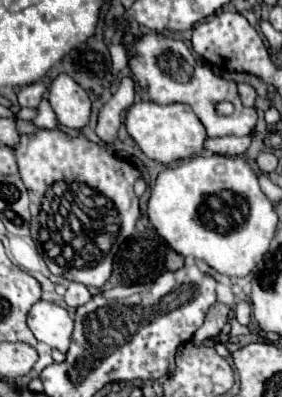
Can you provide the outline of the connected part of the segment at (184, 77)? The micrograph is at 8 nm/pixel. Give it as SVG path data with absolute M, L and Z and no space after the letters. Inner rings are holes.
M144 34L142 38L136 40L134 50L128 52L128 66L134 76L134 80L142 86L142 90L150 96L152 102L156 104L188 104L194 114L202 120L206 134L210 138L218 136L250 136L250 132L256 126L256 110L246 108L240 102L236 84L226 78L218 78L212 74L212 70L196 60L188 46L182 40L172 40L162 34ZM228 100L234 104L234 114L232 116L220 116L214 112L214 102Z

